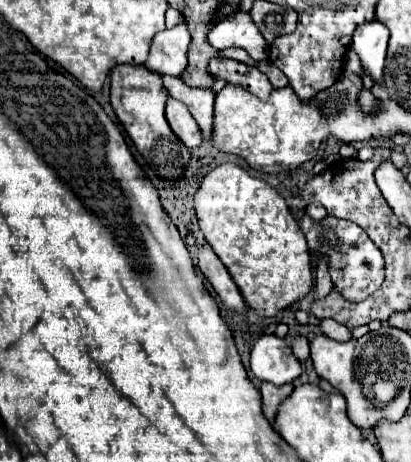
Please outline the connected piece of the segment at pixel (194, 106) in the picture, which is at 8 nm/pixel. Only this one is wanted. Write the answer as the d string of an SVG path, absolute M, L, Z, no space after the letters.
M163 76L163 84L169 92L169 96L181 100L189 112L193 114L193 118L197 120L203 138L211 140L213 138L213 100L215 94L207 88L191 88L187 86L181 78L171 78L171 76Z

